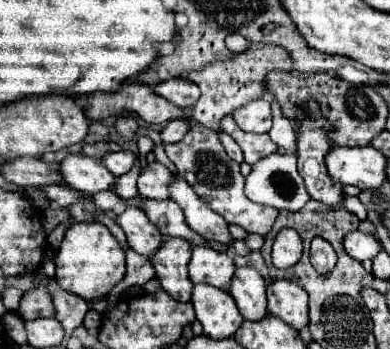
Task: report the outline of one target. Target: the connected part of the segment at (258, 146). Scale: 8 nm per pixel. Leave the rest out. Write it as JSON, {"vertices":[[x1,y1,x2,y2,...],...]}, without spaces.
{"vertices":[[229,114,221,118,221,130,227,132,241,146,247,164,255,164,257,160,261,160,261,158,265,158,277,150,277,146,271,142,271,138,267,134,243,132,241,128,237,128,233,116,229,116]]}

